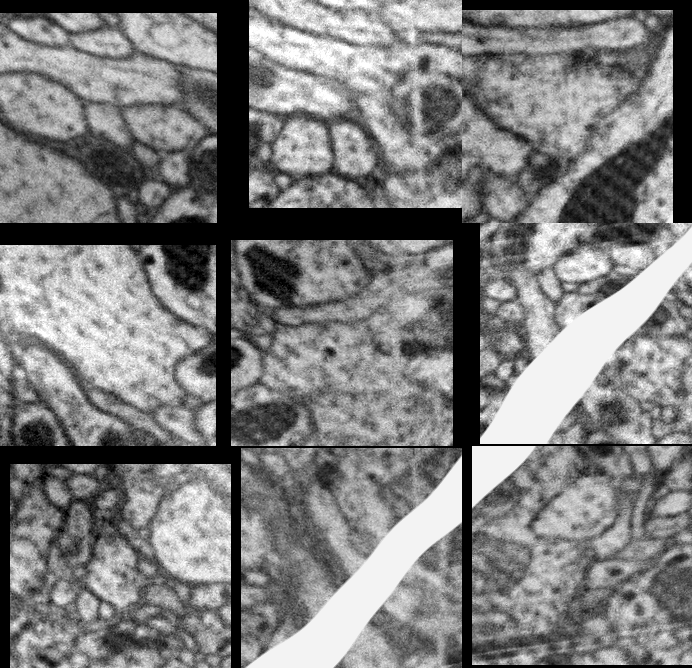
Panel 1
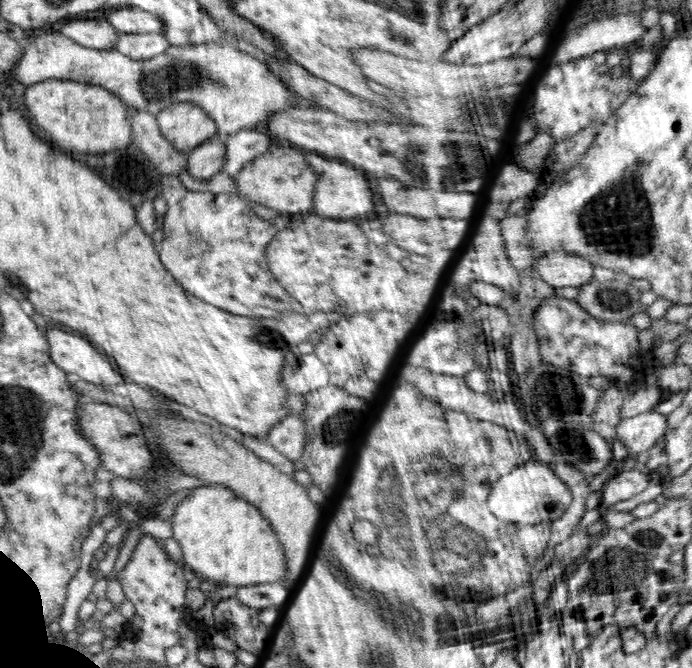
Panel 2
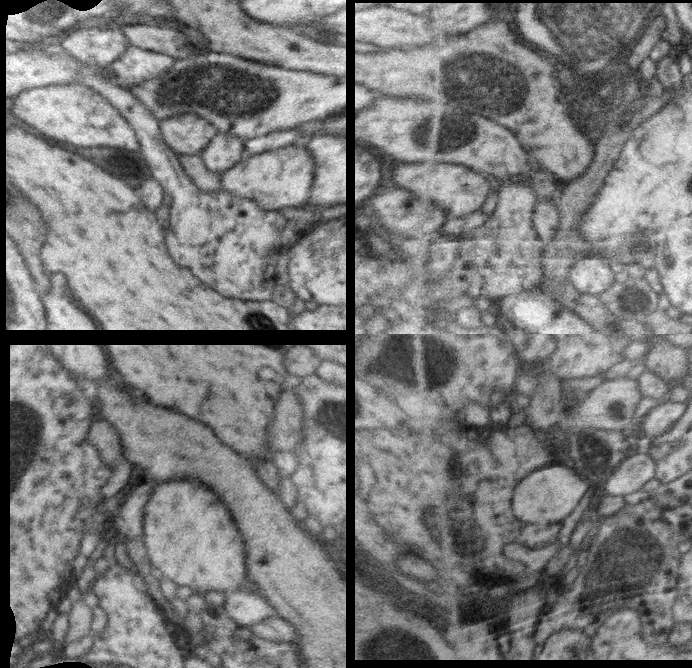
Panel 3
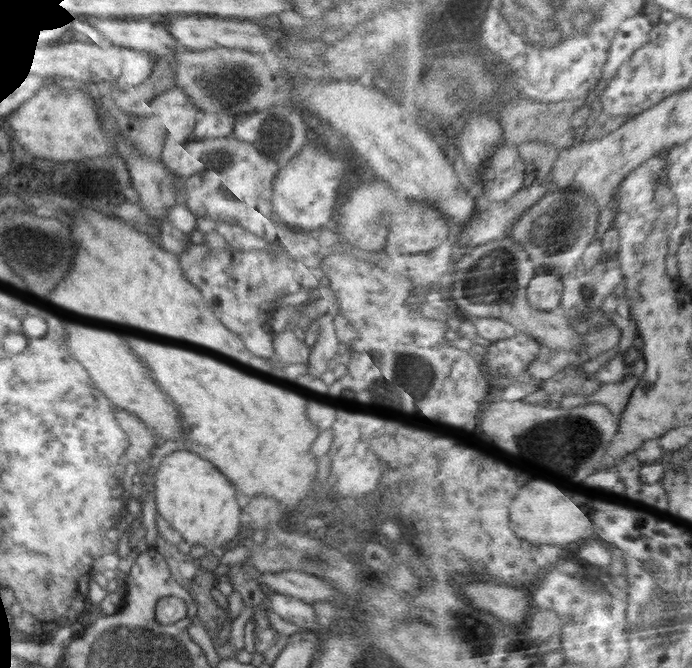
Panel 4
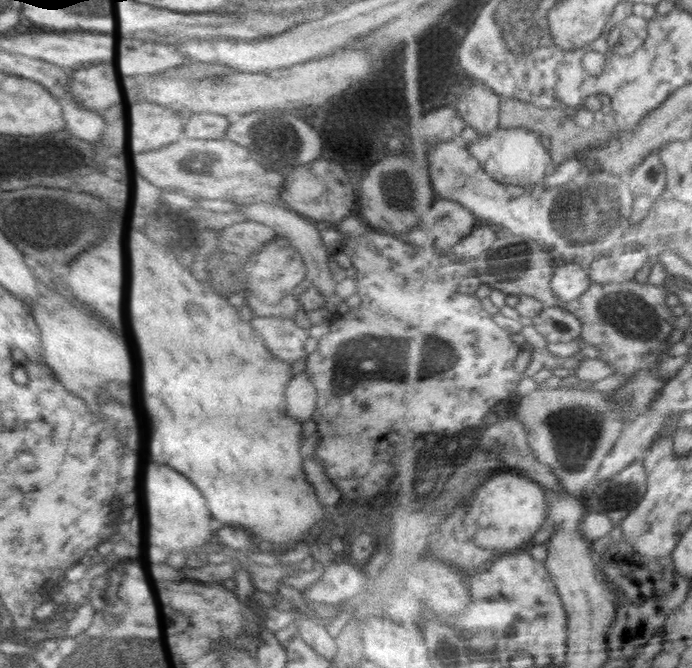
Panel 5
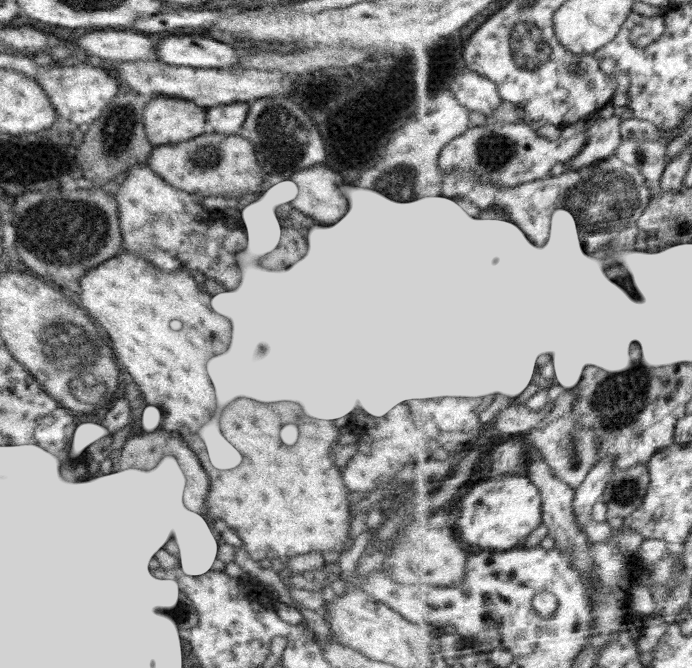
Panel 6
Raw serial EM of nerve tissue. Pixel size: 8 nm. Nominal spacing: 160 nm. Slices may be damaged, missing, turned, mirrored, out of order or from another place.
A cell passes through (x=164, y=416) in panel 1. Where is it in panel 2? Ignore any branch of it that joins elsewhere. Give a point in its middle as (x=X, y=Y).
(x=289, y=436)

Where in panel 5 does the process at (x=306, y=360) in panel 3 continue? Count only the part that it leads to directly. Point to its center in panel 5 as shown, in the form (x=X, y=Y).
(x=301, y=234)

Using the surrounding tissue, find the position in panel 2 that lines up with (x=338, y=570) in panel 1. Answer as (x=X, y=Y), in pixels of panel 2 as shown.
(x=340, y=575)

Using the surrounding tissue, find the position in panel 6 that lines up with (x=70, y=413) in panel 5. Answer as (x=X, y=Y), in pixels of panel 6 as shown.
(x=40, y=397)

